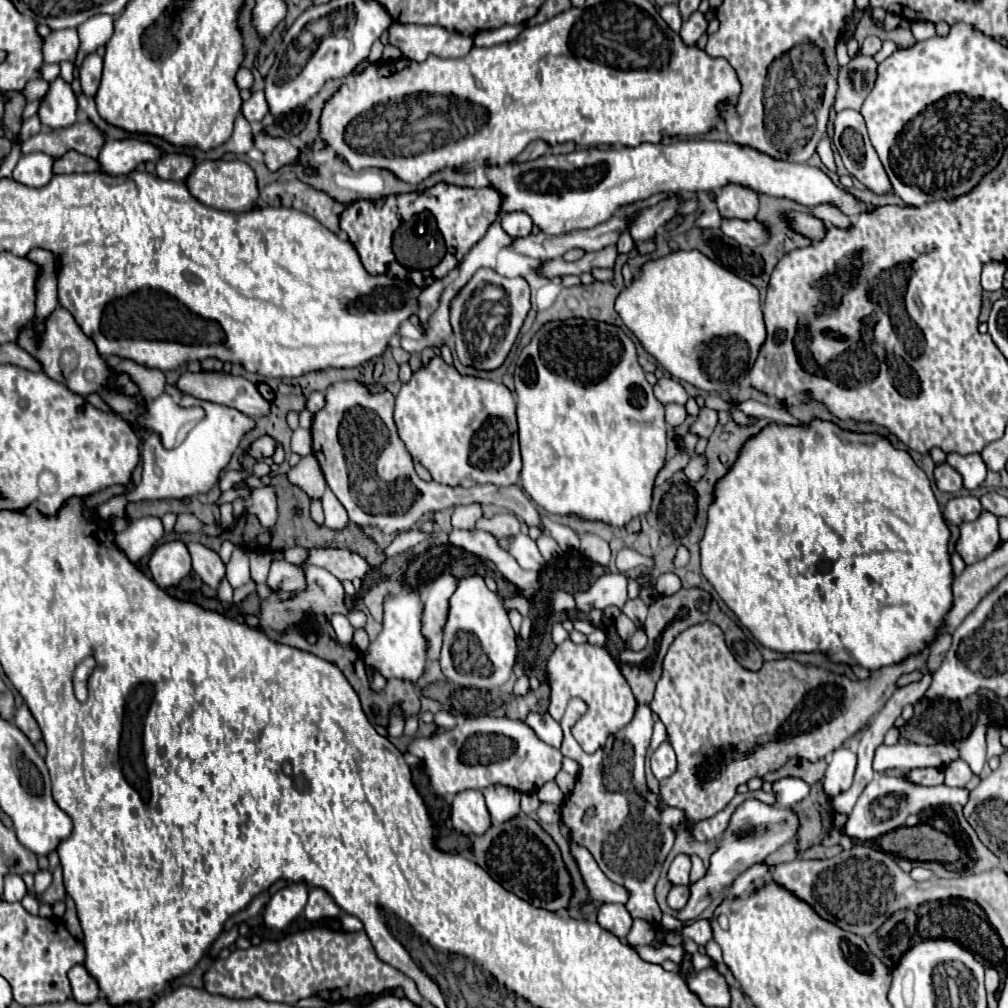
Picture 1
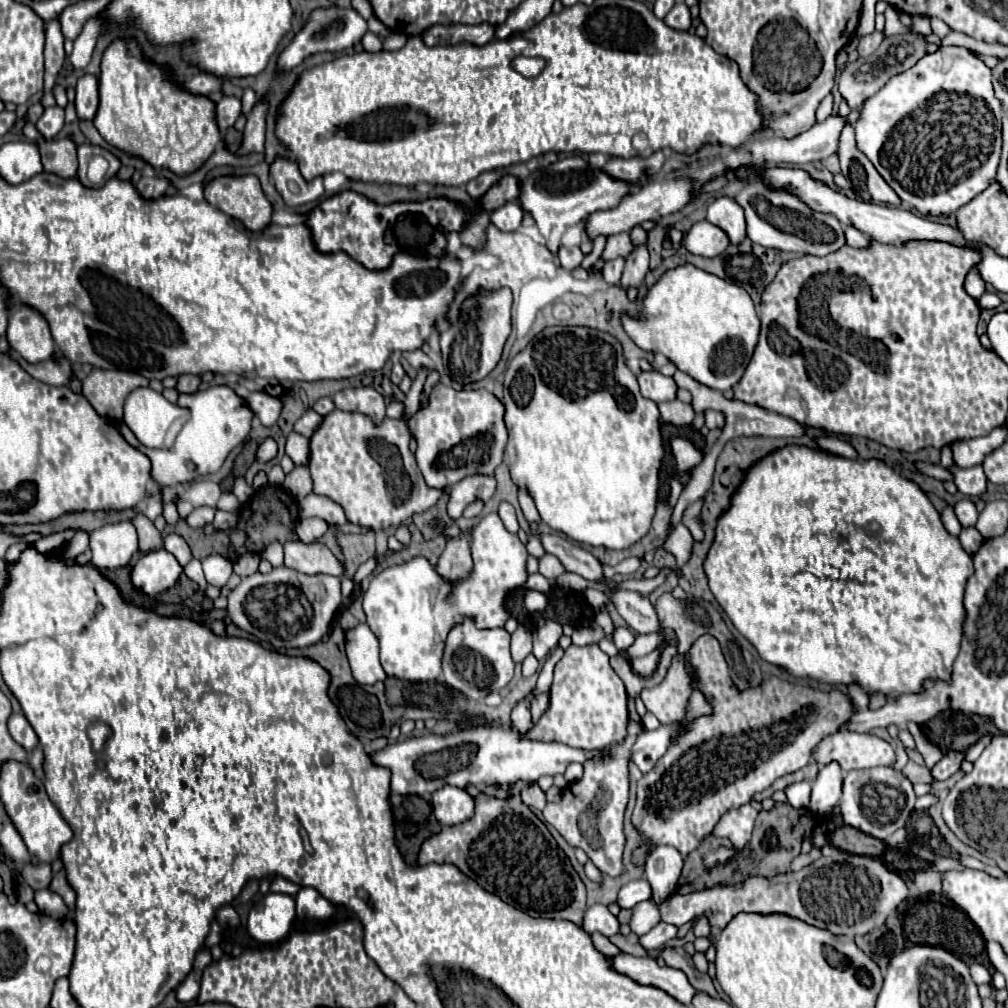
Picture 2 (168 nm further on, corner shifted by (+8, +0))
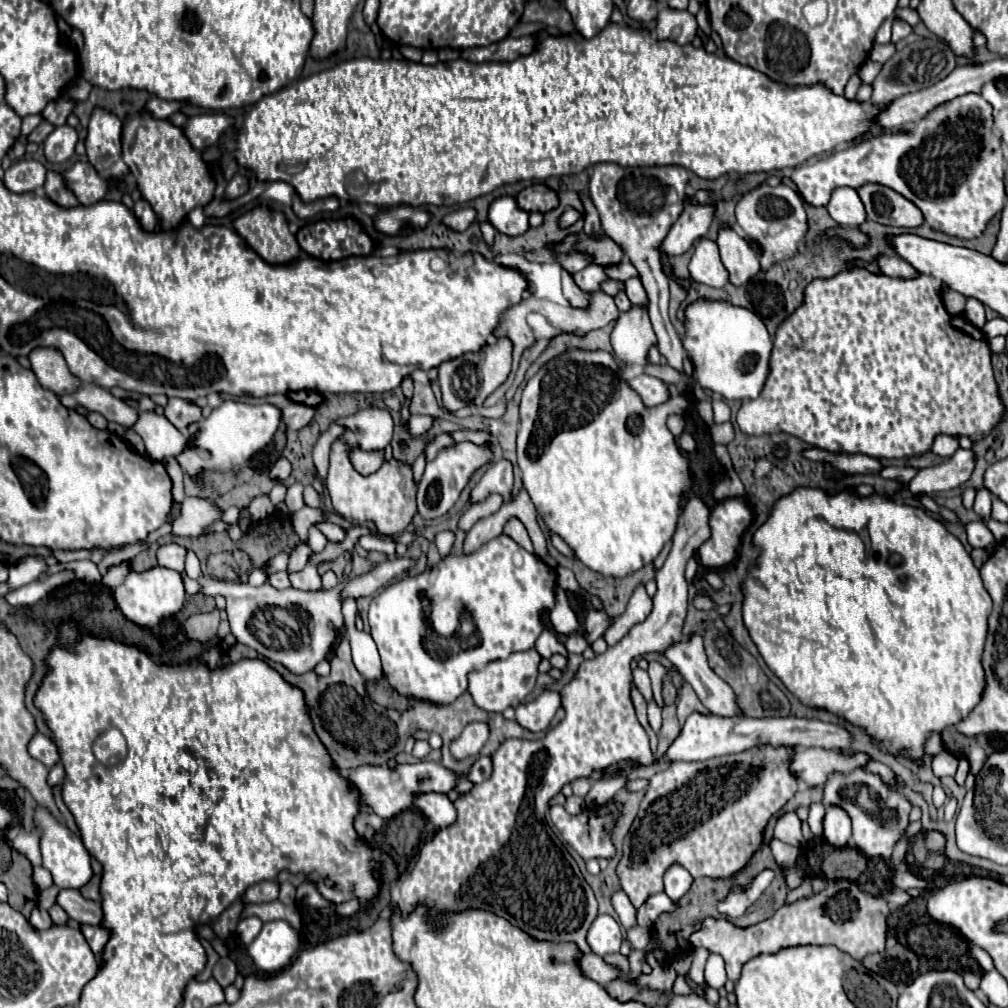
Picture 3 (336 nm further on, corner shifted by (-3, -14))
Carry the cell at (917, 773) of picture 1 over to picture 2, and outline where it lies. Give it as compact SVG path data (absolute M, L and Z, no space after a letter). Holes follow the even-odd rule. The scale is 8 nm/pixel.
M949 751L949 753L947 753L947 755L945 755L945 757L931 769L933 779L943 781L943 779L951 777L953 773L957 773L961 761L963 761L963 753L959 753L959 751Z

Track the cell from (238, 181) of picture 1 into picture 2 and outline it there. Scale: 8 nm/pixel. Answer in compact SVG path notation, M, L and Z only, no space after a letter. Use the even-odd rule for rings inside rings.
M245 175L245 177L217 177L205 187L205 199L217 207L219 211L227 213L229 217L241 221L249 231L261 231L271 223L271 213L273 207L267 201L261 183L255 175Z

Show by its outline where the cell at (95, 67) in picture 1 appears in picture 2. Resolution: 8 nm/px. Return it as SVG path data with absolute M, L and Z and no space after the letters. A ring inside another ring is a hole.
M85 75L77 83L77 97L75 97L77 117L83 121L93 121L97 107L99 107L99 79L93 75Z

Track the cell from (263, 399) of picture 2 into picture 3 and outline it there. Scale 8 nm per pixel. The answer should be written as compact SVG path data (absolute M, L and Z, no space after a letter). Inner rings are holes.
M290 403L286 407L280 409L282 411L282 423L286 425L286 431L298 431L304 425L308 425L314 417L314 407L306 407L306 405L296 405Z

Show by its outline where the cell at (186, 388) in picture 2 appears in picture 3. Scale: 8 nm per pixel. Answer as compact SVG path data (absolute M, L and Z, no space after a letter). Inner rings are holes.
M170 399L168 405L164 407L164 415L168 417L168 421L172 425L176 425L178 429L184 431L190 423L200 421L202 409L196 403L190 403L186 399Z

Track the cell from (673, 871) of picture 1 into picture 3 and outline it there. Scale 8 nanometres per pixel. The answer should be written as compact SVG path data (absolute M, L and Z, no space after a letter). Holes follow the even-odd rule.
M674 863L664 873L664 893L672 901L678 901L682 895L686 895L690 885L692 885L692 875L682 865L678 865L678 863Z

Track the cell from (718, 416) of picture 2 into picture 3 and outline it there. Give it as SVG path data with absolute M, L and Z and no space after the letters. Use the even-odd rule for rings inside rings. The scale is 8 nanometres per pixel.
M852 269L834 275L832 279L814 279L804 289L804 301L796 307L776 329L774 349L770 357L770 373L764 383L760 395L752 401L744 401L736 423L744 435L766 435L766 433L790 433L802 437L802 441L834 451L834 453L864 453L870 457L886 457L886 459L902 459L902 457L920 457L932 449L934 437L944 433L952 437L968 437L972 441L982 441L988 437L1002 421L1004 421L1004 403L1000 397L998 383L992 375L990 365L990 347L982 331L974 329L972 323L964 315L950 315L944 307L942 293L946 285L930 275L918 275L914 279L900 279L888 275L876 275L866 269Z

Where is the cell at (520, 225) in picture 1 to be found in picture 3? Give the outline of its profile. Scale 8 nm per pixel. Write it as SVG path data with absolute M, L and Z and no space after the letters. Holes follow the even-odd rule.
M500 197L490 205L490 223L504 235L518 237L524 235L530 225L528 225L528 213L522 211L516 205L514 197Z

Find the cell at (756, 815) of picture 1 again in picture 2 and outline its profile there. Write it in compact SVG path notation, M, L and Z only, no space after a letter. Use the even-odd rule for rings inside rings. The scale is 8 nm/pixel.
M661 921L661 923L657 923L649 933L641 935L641 937L639 937L639 943L641 943L647 951L659 949L659 947L663 947L669 939L673 939L675 933L677 933L677 927L673 927L673 925Z

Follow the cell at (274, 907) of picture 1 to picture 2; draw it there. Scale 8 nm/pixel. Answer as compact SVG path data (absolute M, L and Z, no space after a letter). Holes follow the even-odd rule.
M269 893L251 909L247 931L259 943L277 943L289 935L295 919L295 899L283 893Z

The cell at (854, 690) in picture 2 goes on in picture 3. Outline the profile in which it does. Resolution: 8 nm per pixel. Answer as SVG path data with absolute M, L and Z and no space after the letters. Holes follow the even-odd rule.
M930 733L928 739L926 739L926 743L924 743L924 755L936 755L942 749L944 749L944 743L942 743L940 735L938 733Z

